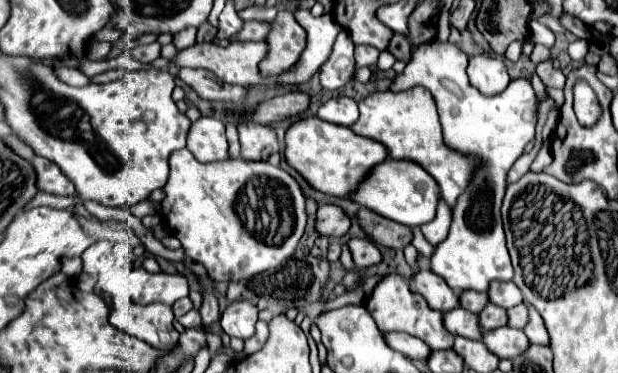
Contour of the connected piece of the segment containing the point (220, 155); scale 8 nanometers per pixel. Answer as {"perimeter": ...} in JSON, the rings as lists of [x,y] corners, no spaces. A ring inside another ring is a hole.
{"perimeter":[[[200,117],[188,131],[188,149],[202,163],[228,159],[224,123],[212,117]]]}

